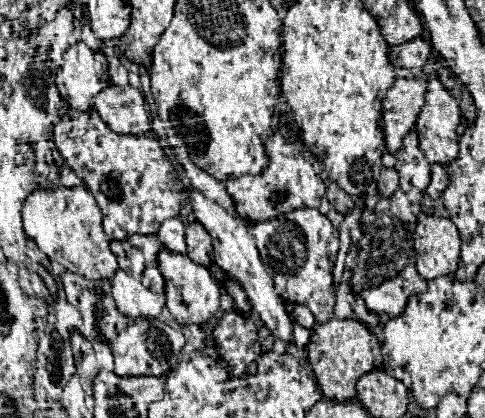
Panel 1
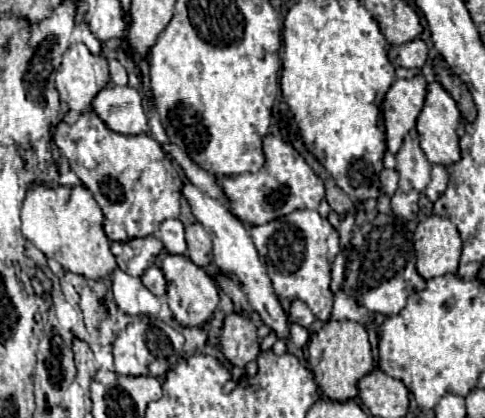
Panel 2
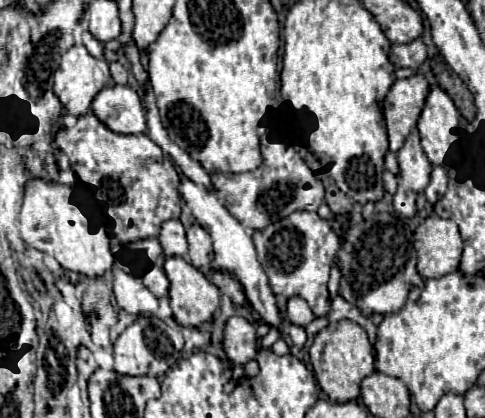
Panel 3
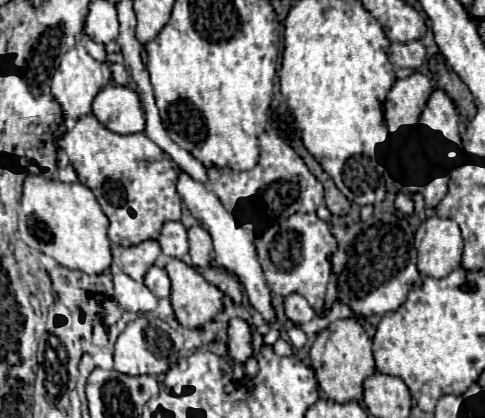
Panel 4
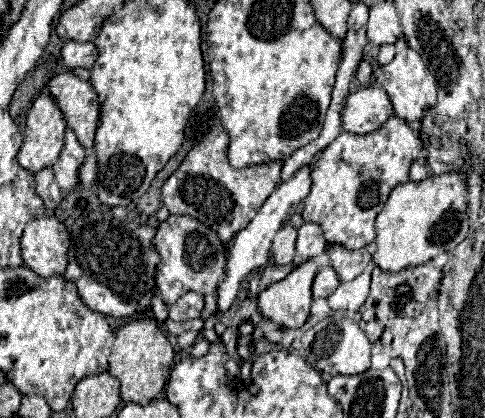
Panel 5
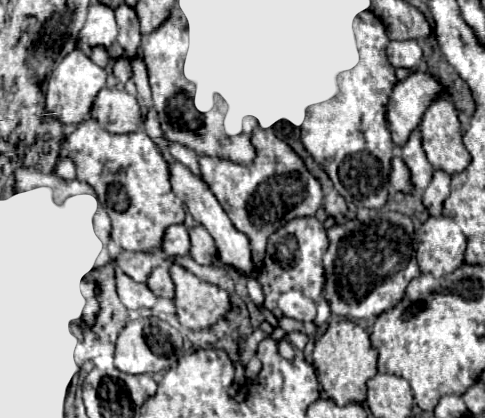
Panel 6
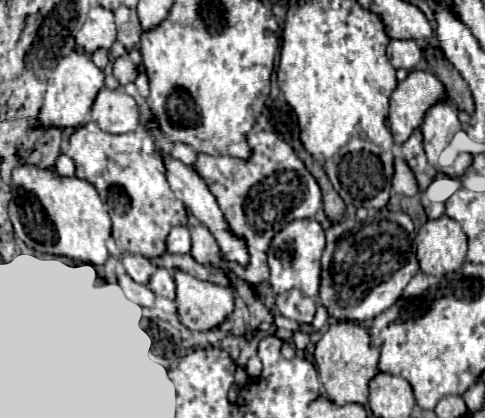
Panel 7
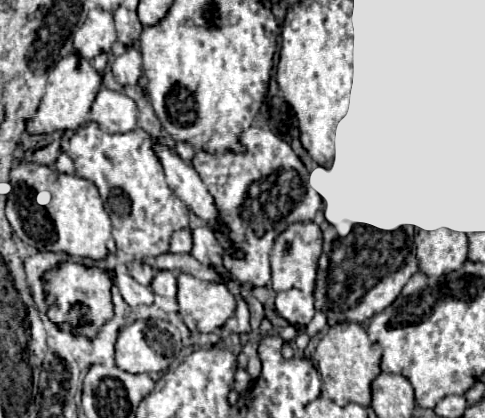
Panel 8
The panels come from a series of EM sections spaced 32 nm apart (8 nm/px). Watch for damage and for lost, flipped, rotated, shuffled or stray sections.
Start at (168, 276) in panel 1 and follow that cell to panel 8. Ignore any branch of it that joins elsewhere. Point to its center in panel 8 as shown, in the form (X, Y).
(205, 306)

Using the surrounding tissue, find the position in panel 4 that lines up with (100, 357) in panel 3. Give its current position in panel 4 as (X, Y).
(100, 357)

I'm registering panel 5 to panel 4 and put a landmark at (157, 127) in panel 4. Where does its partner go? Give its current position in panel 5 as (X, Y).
(327, 127)

